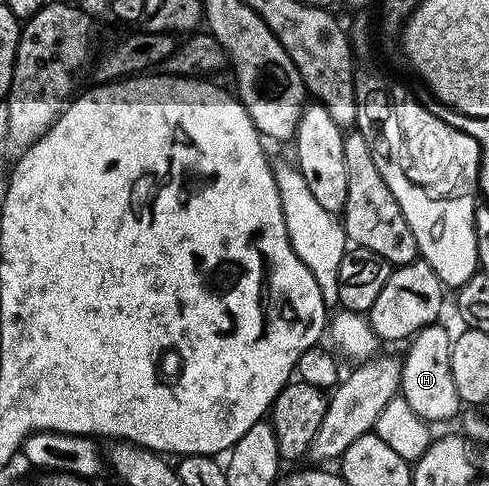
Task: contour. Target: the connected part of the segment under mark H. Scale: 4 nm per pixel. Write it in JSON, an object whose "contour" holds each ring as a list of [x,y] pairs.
{"contour":[[[442,323],[426,325],[414,334],[409,342],[410,350],[402,362],[402,388],[400,396],[420,415],[427,423],[434,421],[446,421],[449,417],[457,418],[460,413],[460,402],[456,383],[452,379],[452,367],[450,366],[450,346],[452,333],[442,326]]]}

